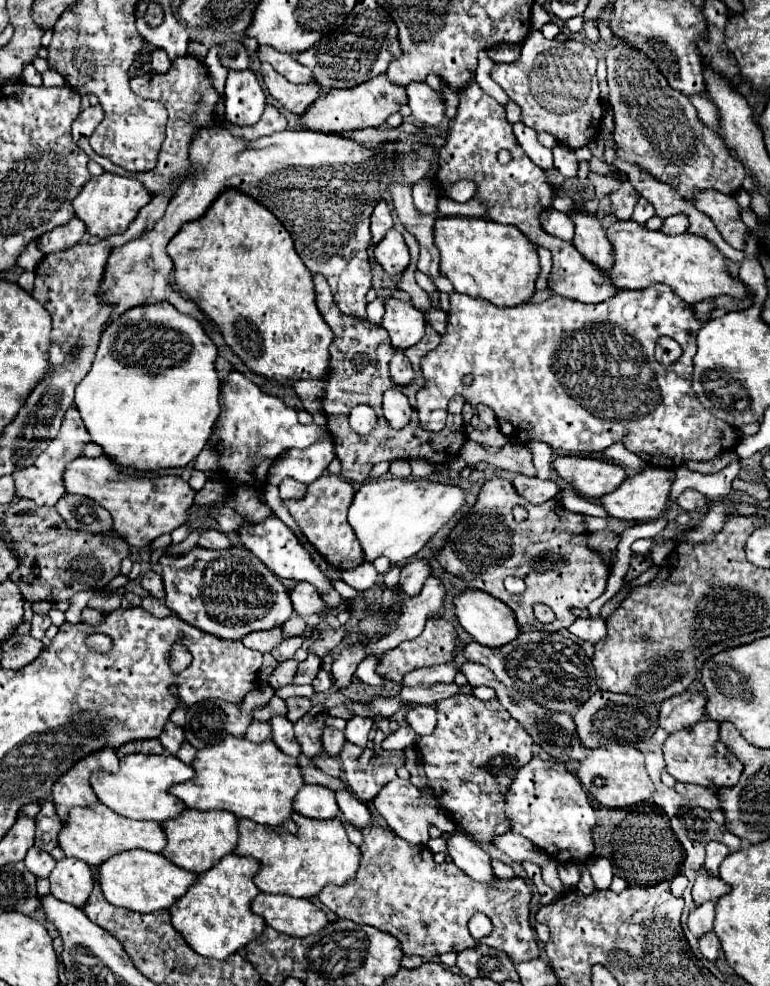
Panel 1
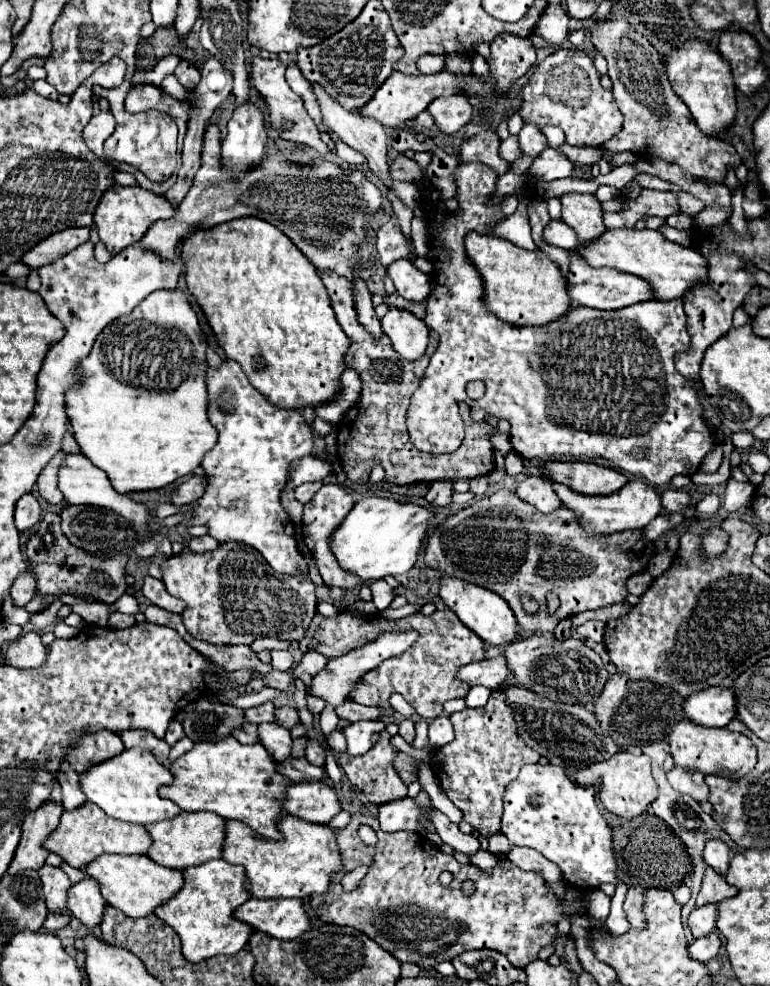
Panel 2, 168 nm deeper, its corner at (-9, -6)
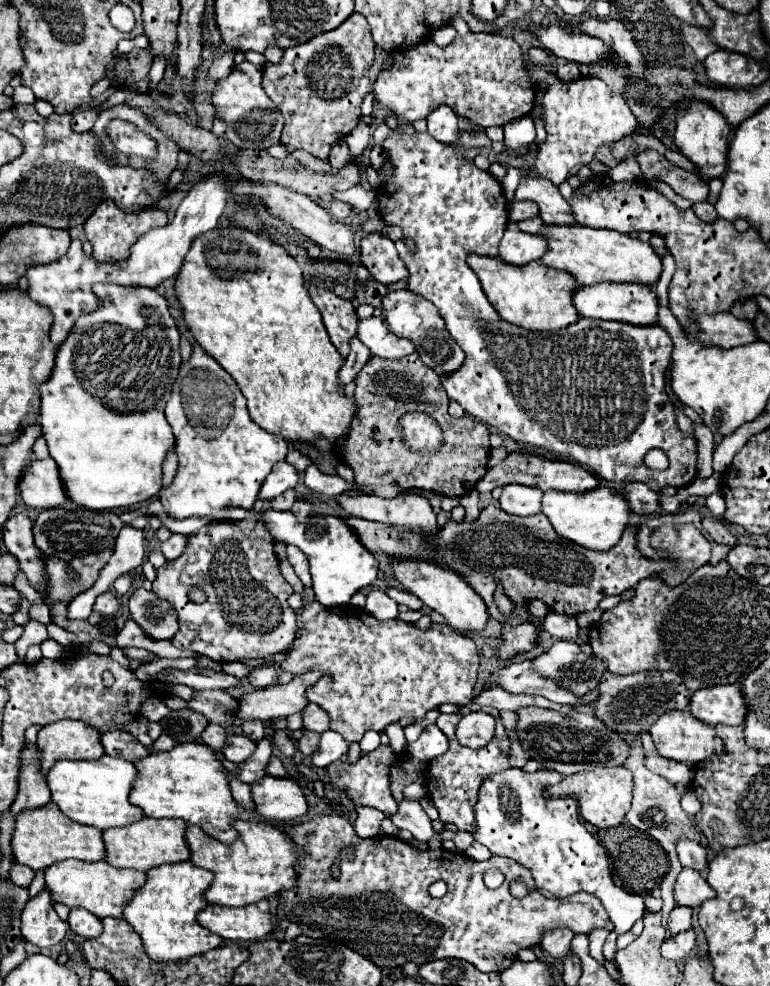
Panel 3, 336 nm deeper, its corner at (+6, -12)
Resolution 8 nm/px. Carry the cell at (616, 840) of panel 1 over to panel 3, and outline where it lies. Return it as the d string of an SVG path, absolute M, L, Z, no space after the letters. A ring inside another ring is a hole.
M626 825L626 827L596 831L596 837L598 839L602 837L602 845L608 851L614 883L630 893L638 893L638 895L652 893L660 885L660 881L666 877L666 873L670 871L670 859L664 854L664 843L662 841L658 843L648 833L642 833L642 831Z

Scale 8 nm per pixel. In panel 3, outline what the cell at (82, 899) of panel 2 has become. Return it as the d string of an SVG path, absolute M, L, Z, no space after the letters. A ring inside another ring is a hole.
M72 909L68 925L76 935L84 939L96 939L102 933L102 921L88 913L86 909Z

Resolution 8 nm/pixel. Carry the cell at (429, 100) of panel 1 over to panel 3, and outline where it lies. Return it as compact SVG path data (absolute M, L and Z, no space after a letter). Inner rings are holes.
M442 105L438 109L434 109L430 115L428 115L428 133L438 139L440 143L450 143L454 145L458 141L458 119L456 119L456 113Z

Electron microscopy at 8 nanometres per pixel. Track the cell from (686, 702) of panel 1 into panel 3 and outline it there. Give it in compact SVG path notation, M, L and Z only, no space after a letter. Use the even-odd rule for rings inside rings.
M714 685L692 695L690 713L708 725L742 725L746 705L740 685Z

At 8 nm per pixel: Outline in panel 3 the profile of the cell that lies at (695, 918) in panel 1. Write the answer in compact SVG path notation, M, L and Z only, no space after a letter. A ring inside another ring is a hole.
M676 905L676 909L672 909L670 917L668 917L668 929L670 929L670 933L676 935L676 933L686 931L690 927L692 927L692 909Z

